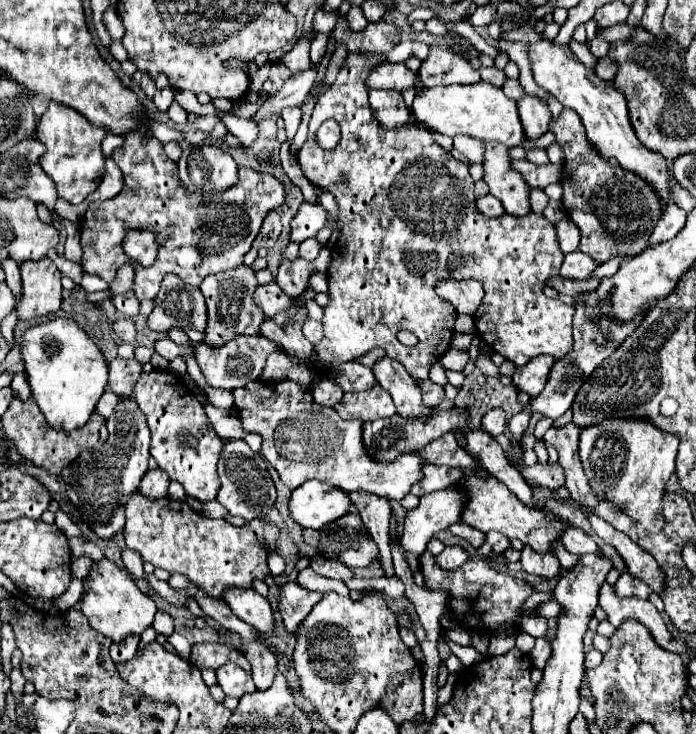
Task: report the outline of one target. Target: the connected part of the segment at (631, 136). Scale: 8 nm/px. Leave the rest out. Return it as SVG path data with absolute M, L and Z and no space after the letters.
M529 23L513 27L511 31L503 31L503 41L511 41L511 43L521 41L529 45L529 61L531 61L531 71L537 85L553 93L559 99L559 103L563 103L563 107L573 109L581 117L589 141L595 145L595 149L603 159L611 159L611 157L617 159L621 167L631 169L637 175L641 175L645 181L649 181L665 203L669 201L669 185L667 185L669 165L659 153L649 151L637 139L627 115L627 101L623 99L621 91L601 81L593 69L585 67L571 53L567 45L555 45L551 39L545 39L541 33L537 33L535 27Z

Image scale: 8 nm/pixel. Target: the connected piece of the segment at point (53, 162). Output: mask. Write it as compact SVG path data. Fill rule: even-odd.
M51 103L47 113L39 119L37 139L47 147L47 153L39 161L43 171L51 175L51 179L57 183L59 197L81 203L89 193L99 187L103 171L105 171L105 159L101 153L101 141L107 135L103 127L95 127L93 123L87 123L83 115L71 111L71 107L63 107L57 103Z

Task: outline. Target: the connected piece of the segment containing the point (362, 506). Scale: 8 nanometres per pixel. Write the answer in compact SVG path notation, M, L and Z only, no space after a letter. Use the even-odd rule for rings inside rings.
M365 491L349 493L351 501L357 505L359 515L363 519L363 525L367 527L371 539L379 547L379 563L385 573L385 577L393 577L393 561L391 561L391 549L389 549L389 517L391 517L391 507L389 501Z

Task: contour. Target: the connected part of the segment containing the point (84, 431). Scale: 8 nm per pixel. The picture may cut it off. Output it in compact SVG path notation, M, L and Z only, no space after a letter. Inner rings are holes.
M13 399L9 409L5 411L5 415L1 417L1 425L5 435L15 443L17 451L31 461L35 467L41 467L53 475L59 475L63 471L63 467L67 467L69 463L73 463L83 451L91 451L95 449L95 445L99 443L99 431L103 427L103 417L95 411L87 423L87 427L81 427L79 431L55 431L49 427L49 423L43 419L43 413L39 411L37 403L33 399L21 401L21 399ZM47 433L55 433L57 437L49 437Z

